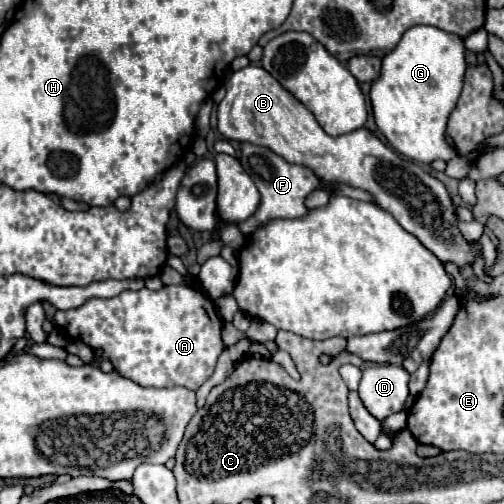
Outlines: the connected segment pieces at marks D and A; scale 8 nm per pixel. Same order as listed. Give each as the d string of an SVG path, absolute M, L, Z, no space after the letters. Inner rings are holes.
M365 362L358 395L364 407L376 419L384 421L388 415L402 411L408 397L408 379L410 375L400 365Z
M166 285L158 291L142 287L140 291L122 291L112 299L88 299L84 305L68 311L56 311L52 319L70 339L86 343L90 349L100 349L102 359L114 365L114 371L142 387L186 387L198 389L216 367L224 343L220 337L222 319L216 305L190 285Z

